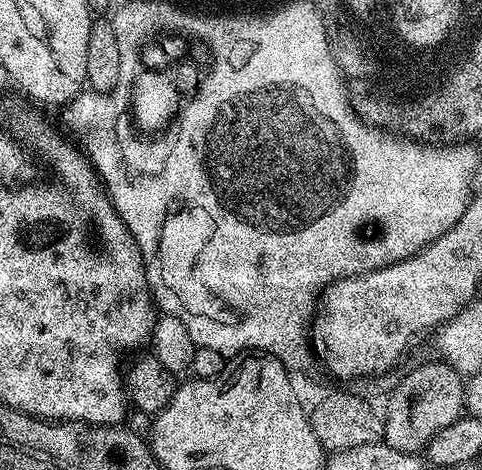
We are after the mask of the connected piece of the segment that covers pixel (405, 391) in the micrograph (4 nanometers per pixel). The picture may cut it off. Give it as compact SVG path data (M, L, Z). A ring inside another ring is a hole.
M442 360L427 361L416 369L411 369L395 385L395 390L387 397L387 414L382 414L382 440L389 447L402 453L418 454L426 450L437 431L445 431L449 423L464 416L464 378Z

